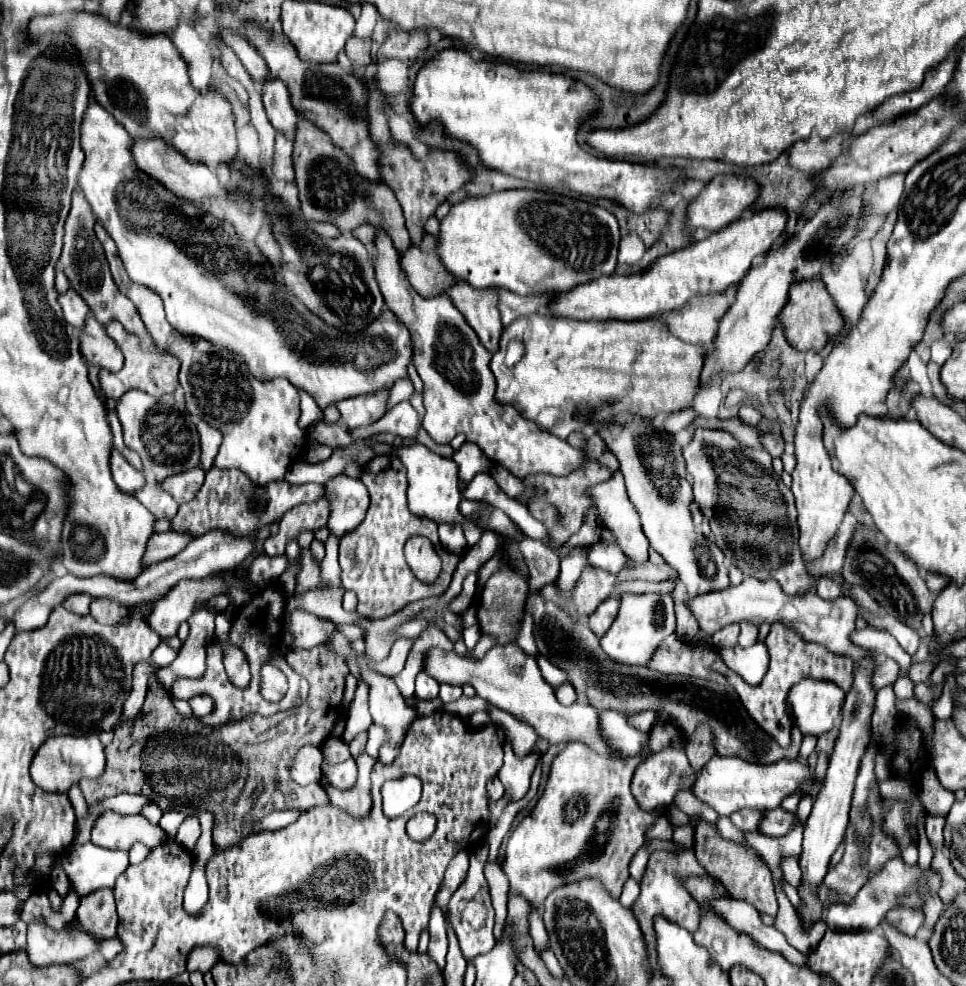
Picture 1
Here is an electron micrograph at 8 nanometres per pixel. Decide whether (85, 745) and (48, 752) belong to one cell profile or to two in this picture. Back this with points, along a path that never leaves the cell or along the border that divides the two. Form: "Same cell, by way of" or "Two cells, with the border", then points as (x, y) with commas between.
Same cell, by way of (63, 741)

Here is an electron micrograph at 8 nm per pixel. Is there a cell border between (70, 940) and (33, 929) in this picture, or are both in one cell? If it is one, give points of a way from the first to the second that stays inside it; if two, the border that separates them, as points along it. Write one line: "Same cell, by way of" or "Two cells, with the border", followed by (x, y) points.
Same cell, by way of (64, 949), (52, 952)

